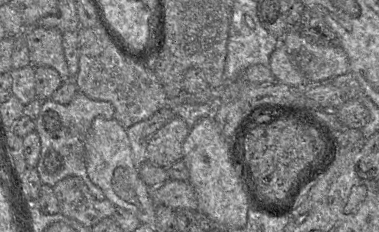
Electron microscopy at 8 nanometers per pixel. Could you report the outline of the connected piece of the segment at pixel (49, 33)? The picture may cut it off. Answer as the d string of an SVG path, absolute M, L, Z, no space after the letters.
M36 25L23 33L32 66L51 67L59 73L63 82L73 80L64 55L62 32Z

